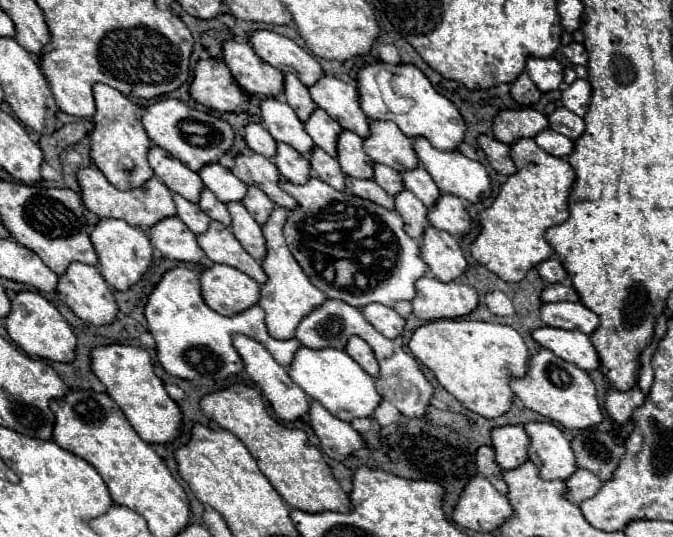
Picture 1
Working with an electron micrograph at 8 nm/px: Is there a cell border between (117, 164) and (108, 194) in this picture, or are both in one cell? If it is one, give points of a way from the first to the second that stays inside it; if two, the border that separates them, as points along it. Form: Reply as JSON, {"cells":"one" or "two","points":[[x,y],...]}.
{"cells":"two","points":[[93,164],[104,173],[108,181],[116,189],[121,190],[142,187],[146,181],[155,176]]}

